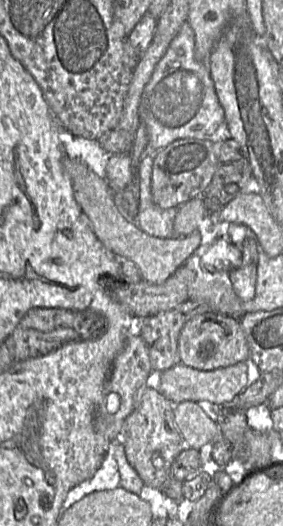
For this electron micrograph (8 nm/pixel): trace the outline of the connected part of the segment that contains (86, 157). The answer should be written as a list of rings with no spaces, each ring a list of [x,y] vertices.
[[[65,128],[60,129],[59,139],[64,146],[66,156],[79,159],[99,177],[105,179],[105,168],[112,153],[103,149],[97,140],[75,136]]]

